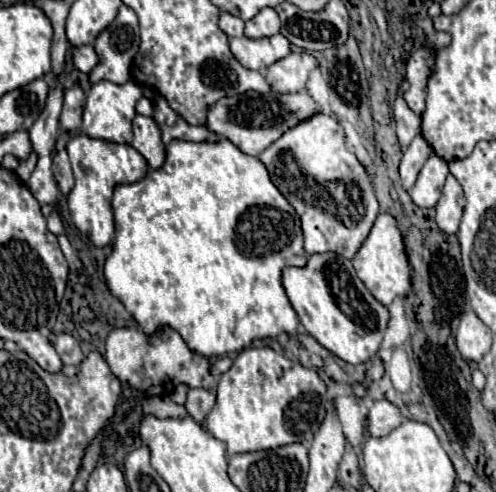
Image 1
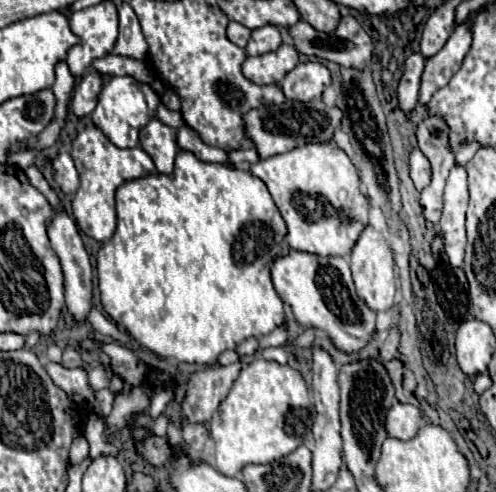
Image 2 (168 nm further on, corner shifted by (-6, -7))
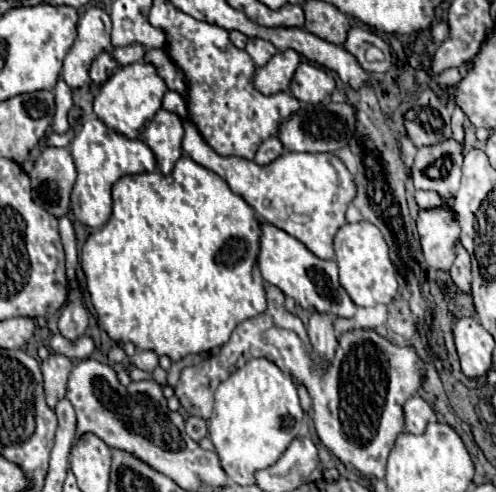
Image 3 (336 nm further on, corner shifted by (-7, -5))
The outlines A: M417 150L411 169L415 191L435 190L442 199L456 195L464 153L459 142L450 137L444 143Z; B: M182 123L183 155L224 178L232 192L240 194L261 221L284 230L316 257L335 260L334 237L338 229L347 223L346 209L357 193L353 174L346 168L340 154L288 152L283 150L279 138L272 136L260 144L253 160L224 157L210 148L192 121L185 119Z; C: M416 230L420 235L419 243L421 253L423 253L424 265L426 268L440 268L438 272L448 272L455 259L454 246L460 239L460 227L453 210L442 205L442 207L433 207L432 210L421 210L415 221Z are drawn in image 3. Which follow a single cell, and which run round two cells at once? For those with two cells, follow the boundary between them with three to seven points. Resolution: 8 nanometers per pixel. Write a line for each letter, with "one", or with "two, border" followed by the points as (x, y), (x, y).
A: one
B: two, border (285, 151), (265, 164), (252, 160)
C: one

